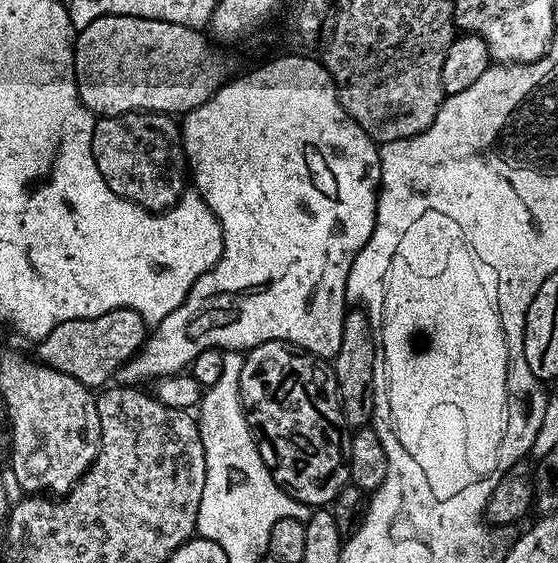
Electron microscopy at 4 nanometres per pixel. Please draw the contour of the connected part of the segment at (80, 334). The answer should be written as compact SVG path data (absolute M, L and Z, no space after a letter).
M116 308L95 318L72 320L55 326L55 330L36 345L35 356L42 364L49 364L63 374L71 374L71 378L83 382L91 390L97 390L116 377L122 366L145 346L146 339L144 318L130 308Z

